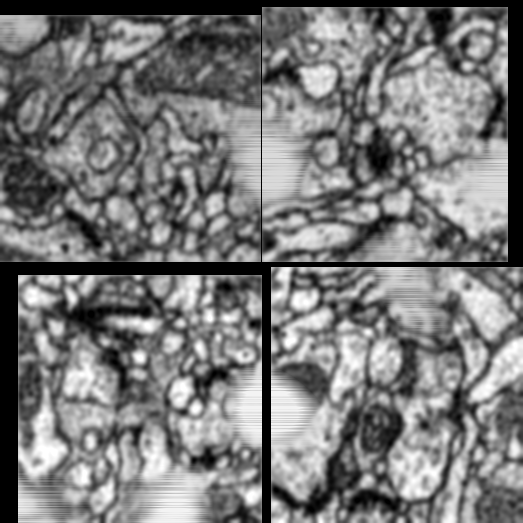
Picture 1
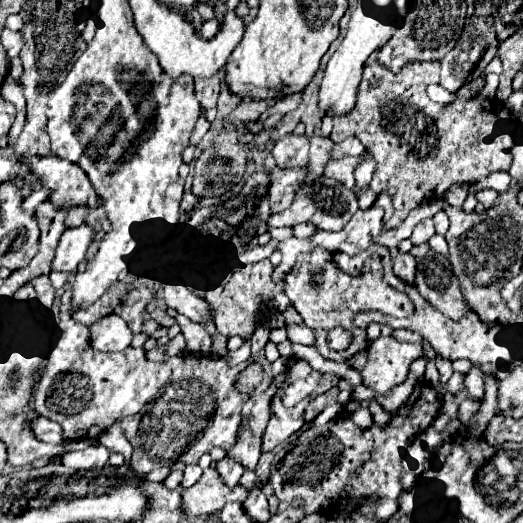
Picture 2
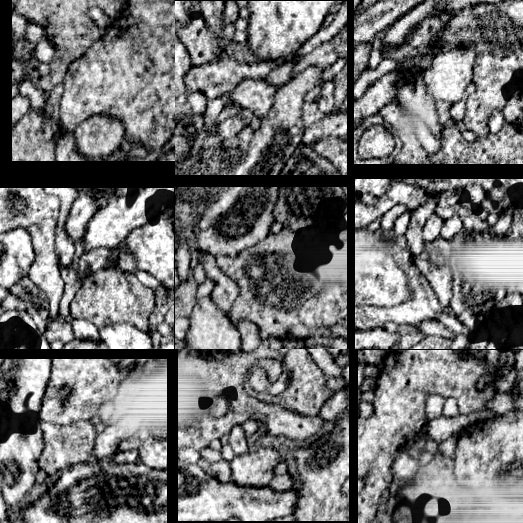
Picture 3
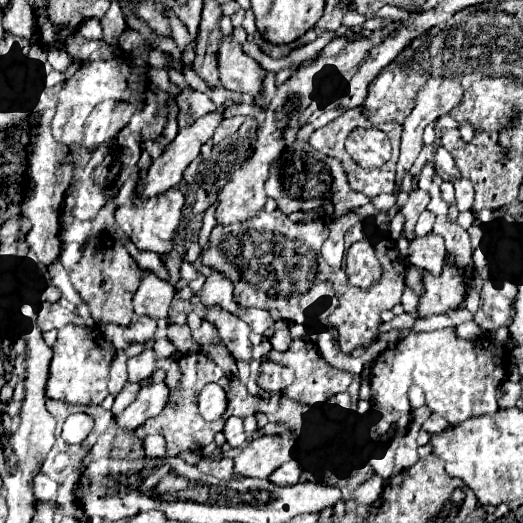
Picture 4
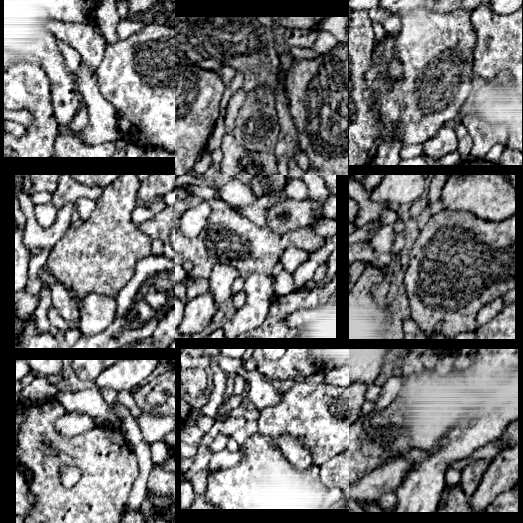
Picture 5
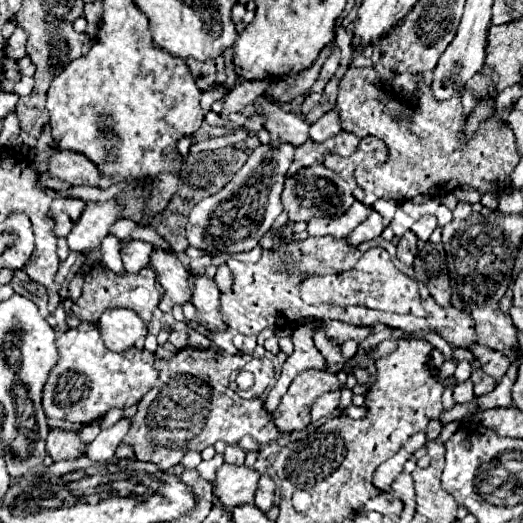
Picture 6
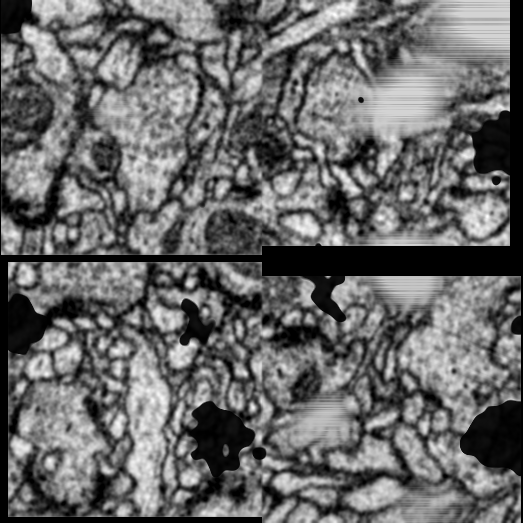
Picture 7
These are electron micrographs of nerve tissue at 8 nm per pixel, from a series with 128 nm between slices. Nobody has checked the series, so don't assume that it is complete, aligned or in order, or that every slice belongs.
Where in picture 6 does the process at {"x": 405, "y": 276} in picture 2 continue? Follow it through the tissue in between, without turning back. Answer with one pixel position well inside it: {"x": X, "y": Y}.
{"x": 407, "y": 247}

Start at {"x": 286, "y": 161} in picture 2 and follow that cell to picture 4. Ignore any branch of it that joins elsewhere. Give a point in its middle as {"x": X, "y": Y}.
{"x": 239, "y": 73}

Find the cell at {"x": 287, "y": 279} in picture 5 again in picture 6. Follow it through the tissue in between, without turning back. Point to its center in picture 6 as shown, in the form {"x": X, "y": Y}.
{"x": 207, "y": 297}

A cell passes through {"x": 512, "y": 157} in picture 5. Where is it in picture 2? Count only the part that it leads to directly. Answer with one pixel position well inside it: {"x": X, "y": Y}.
{"x": 420, "y": 148}

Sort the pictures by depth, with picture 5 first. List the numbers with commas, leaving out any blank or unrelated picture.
5, 7, 1, 4, 3, 6, 2

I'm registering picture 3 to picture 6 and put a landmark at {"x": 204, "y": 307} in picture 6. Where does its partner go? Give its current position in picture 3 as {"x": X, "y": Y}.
{"x": 202, "y": 320}

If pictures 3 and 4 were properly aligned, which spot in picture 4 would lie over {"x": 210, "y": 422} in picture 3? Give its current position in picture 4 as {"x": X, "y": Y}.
{"x": 207, "y": 424}

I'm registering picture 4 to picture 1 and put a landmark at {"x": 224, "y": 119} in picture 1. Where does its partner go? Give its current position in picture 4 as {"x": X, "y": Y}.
{"x": 486, "y": 104}

